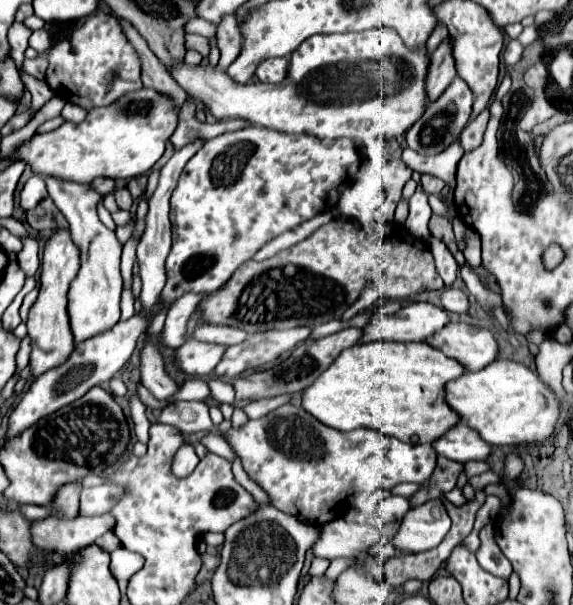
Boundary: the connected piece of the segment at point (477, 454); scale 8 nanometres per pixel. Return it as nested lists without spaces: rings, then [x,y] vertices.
[[[459,421],[453,429],[449,429],[443,437],[439,437],[431,445],[439,455],[449,457],[449,459],[459,461],[459,463],[465,463],[471,459],[483,461],[491,453],[489,443],[485,443],[477,435],[477,431],[473,433],[473,429],[469,429],[469,425],[465,425],[463,421]]]

